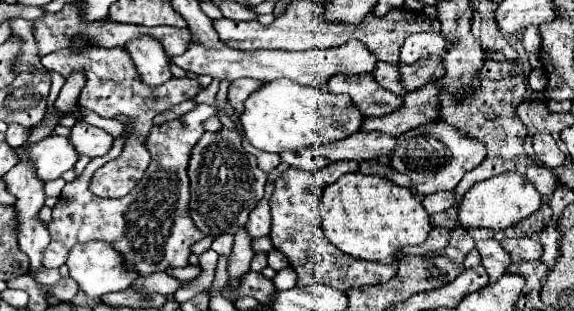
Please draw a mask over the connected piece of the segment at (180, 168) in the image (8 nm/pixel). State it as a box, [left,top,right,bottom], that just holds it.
[42,104,216,276]

